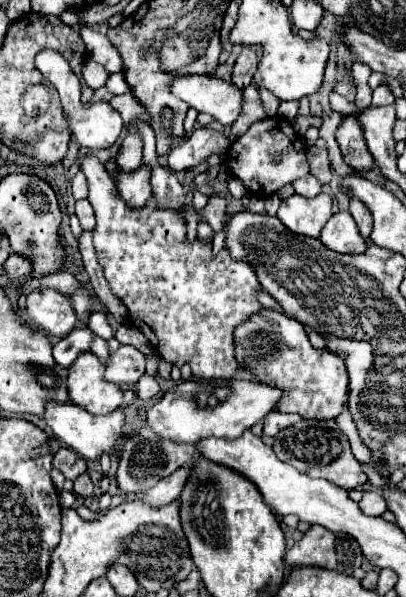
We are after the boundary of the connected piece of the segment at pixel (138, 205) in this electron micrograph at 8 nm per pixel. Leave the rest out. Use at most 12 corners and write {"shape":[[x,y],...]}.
{"shape":[[146,167],[118,175],[118,191],[130,209],[150,199]]}

